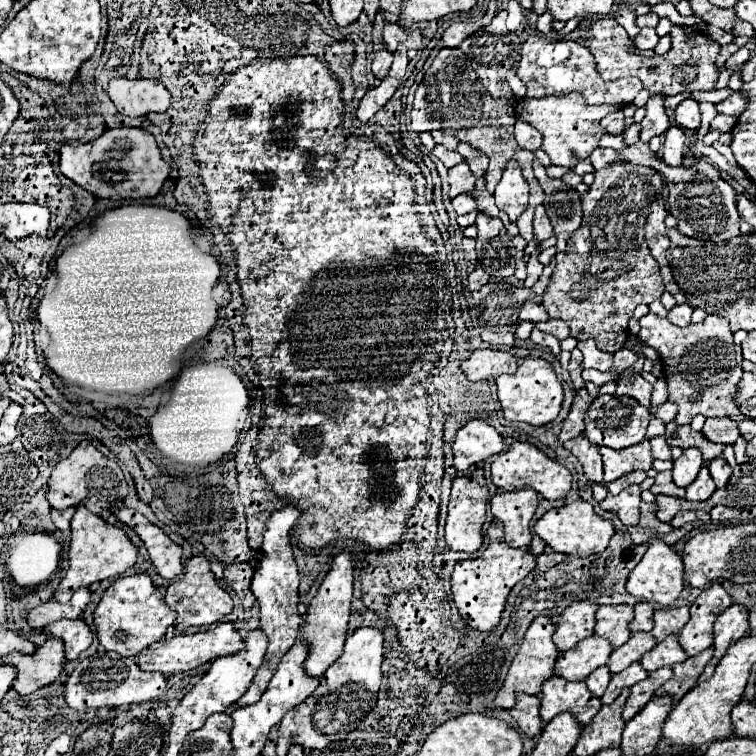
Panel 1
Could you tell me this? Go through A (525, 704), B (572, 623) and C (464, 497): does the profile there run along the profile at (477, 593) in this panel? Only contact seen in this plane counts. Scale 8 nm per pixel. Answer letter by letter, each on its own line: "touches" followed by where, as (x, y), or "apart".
A: apart
B: apart
C: touches (478, 550)

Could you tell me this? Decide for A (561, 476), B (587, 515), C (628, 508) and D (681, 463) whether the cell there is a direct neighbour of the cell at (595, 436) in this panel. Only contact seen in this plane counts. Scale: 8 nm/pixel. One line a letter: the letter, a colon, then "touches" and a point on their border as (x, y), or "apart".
A: apart
B: apart
C: apart
D: apart

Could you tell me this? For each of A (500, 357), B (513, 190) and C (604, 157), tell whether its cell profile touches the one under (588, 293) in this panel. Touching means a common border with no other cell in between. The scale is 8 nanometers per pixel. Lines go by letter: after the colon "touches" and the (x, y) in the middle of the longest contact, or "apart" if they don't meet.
A: apart
B: apart
C: touches (607, 165)

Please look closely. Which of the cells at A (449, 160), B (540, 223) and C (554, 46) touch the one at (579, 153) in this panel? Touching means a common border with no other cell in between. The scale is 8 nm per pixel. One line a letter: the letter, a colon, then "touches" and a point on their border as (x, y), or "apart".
A: apart
B: apart
C: touches (579, 94)

